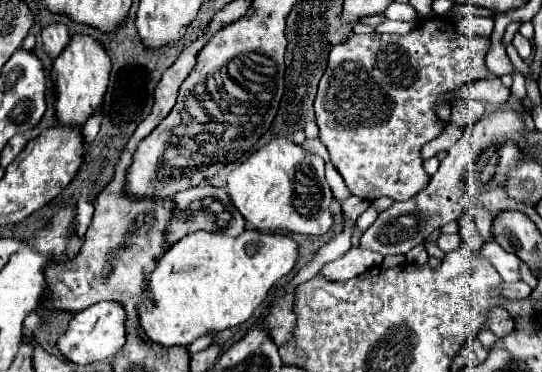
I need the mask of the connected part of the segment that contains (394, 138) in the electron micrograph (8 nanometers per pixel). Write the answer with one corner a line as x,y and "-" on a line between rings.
447,18
421,20
409,34
355,34
349,40
337,44
329,52
327,70
319,82
315,98
315,122
305,124
307,136
317,136
327,146
331,162
343,176
349,192
363,200
375,200
389,196
397,202
413,198
429,184
429,176
423,170
419,156
423,144
437,138
445,124
435,114
435,102
441,94
457,90
469,82
481,78
493,78
485,68
485,54
489,40
481,36
463,36
455,32
453,22

